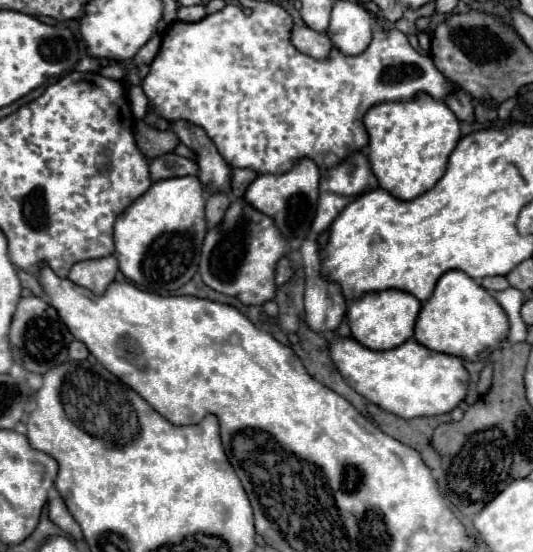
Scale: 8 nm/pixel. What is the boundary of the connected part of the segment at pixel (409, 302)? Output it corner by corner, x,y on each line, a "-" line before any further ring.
401,290
369,292
349,306
347,320
351,326
351,336
369,350
397,348
413,336
413,326
415,326
419,308
421,308
421,302
415,296

